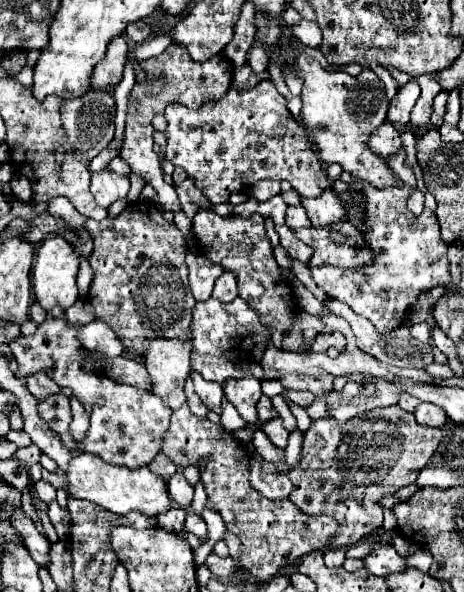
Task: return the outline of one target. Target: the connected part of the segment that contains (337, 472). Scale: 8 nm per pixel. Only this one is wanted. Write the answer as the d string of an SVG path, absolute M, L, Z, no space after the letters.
M390 406L386 412L372 410L360 414L344 422L344 426L334 418L316 420L304 436L298 466L290 466L286 472L294 484L290 500L308 516L328 514L336 518L340 530L330 546L348 548L382 528L384 508L380 506L380 500L412 484L418 472L430 462L440 440L440 428L418 424L414 414L402 412L400 406Z

